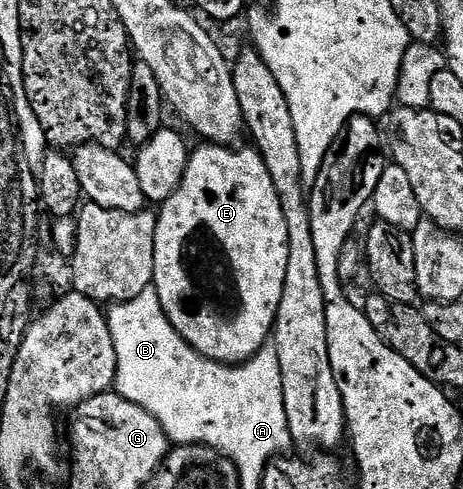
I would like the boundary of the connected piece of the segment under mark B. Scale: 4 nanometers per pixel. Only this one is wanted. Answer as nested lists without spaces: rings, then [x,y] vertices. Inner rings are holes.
[[[148,293],[137,300],[112,304],[107,314],[119,357],[119,371],[114,384],[115,391],[129,399],[130,402],[137,402],[138,405],[146,407],[155,417],[163,421],[170,412],[171,388],[169,387],[171,381],[175,381],[175,337],[178,337],[181,332],[172,323],[164,300],[162,302],[154,295]]]

